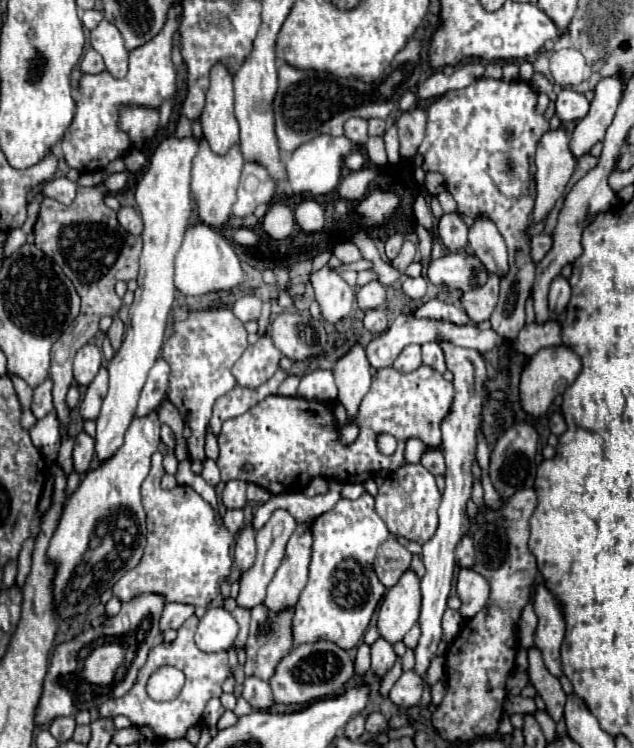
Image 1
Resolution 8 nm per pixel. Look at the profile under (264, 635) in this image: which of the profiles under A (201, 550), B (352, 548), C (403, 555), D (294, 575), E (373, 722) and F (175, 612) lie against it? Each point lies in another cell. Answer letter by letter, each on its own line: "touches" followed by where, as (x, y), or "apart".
A: apart
B: touches (291, 626)
C: apart
D: touches (277, 611)
E: apart
F: apart

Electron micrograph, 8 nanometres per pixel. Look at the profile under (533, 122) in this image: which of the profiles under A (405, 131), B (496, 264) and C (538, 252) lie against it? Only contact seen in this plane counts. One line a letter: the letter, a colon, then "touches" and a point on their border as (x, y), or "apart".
A: touches (425, 131)
B: touches (501, 236)
C: touches (530, 250)

